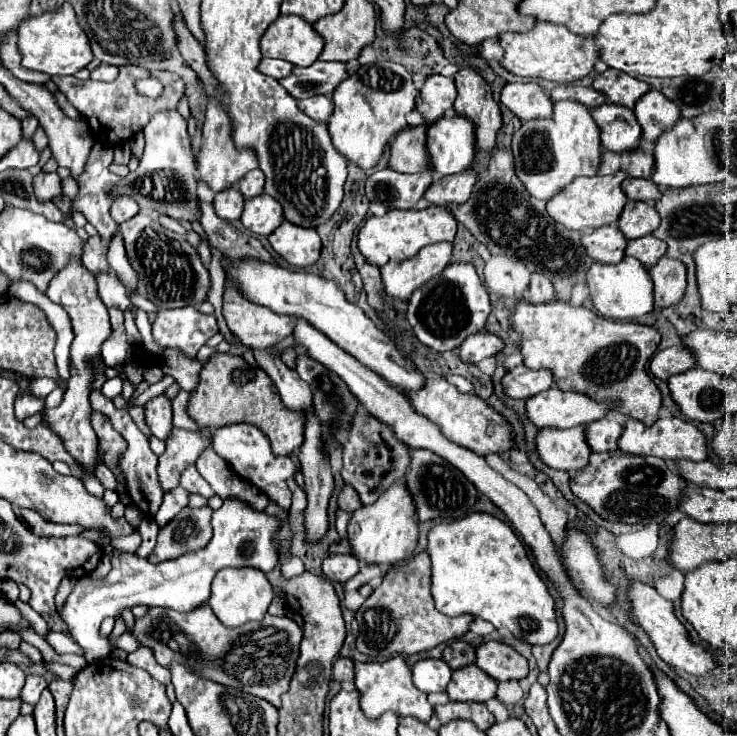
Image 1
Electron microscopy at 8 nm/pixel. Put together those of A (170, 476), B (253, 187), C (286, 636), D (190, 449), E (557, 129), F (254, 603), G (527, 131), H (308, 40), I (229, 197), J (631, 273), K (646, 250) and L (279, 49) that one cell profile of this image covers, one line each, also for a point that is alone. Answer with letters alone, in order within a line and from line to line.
A D
B
C
E G
F
H L
I
J
K

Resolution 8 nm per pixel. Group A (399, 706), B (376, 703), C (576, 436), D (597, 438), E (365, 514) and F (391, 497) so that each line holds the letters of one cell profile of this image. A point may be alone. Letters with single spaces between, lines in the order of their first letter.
A B
C
D
E F

